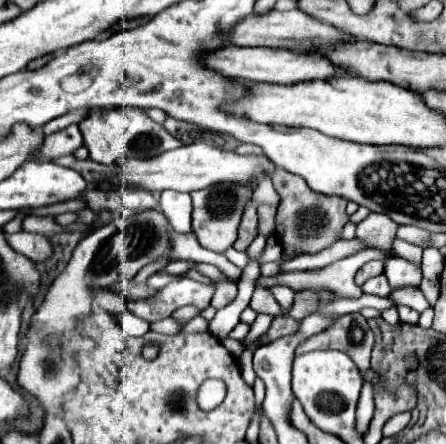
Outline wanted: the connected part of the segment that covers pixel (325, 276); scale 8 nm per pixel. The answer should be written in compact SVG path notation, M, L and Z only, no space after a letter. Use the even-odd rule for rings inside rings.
M363 249L351 257L345 257L337 263L331 263L323 269L315 271L297 271L297 273L283 273L275 277L259 277L257 285L273 287L273 285L289 285L291 289L331 289L339 297L357 299L361 297L361 287L355 285L355 273L373 259L385 259L385 253Z

